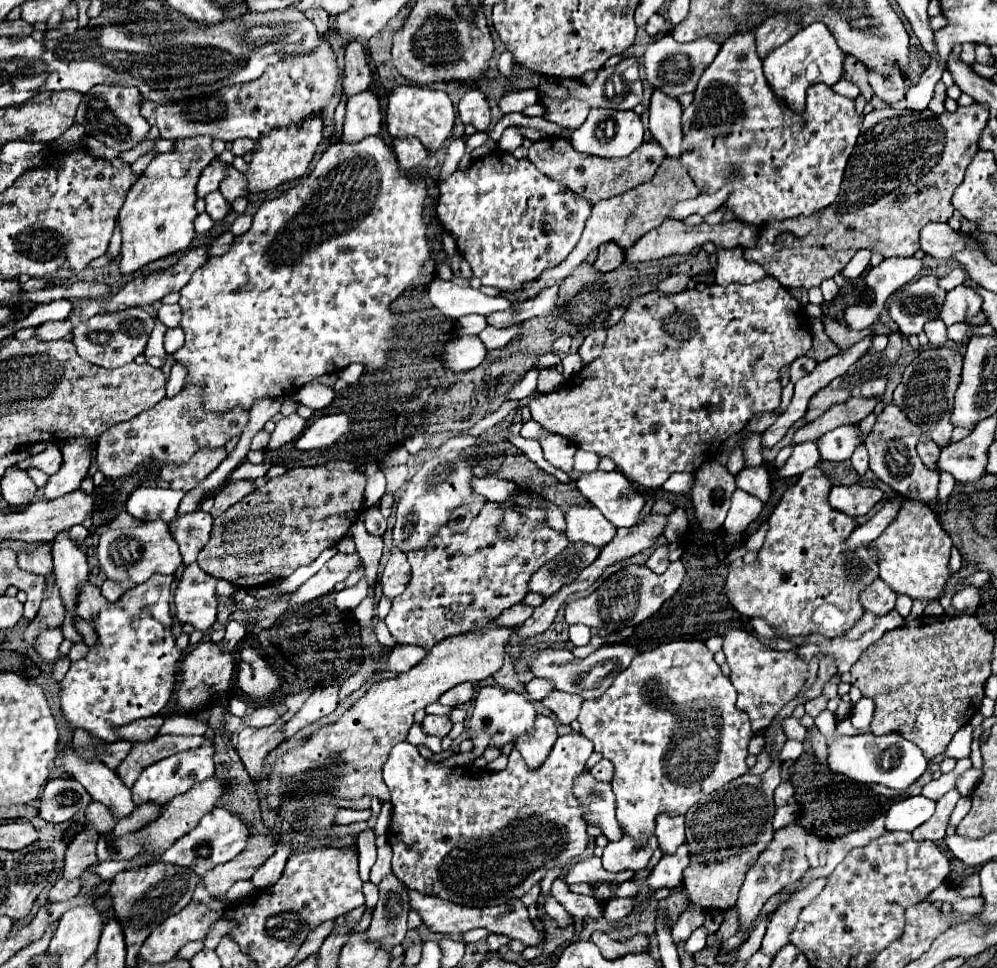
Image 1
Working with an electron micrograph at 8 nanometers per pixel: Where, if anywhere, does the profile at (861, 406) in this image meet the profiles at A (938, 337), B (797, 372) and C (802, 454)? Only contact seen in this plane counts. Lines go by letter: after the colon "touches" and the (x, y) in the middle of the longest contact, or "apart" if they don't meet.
A: apart
B: apart
C: touches (803, 442)

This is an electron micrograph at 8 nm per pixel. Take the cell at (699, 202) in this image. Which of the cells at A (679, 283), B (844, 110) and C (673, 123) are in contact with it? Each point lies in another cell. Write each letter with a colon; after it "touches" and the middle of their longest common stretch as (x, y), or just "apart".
A: apart
B: touches (718, 189)
C: apart

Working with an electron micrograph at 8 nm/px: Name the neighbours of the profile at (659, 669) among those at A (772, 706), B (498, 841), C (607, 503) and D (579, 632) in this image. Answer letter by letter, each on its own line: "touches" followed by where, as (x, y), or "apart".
A: touches (738, 707)
B: touches (588, 739)
C: apart
D: apart

